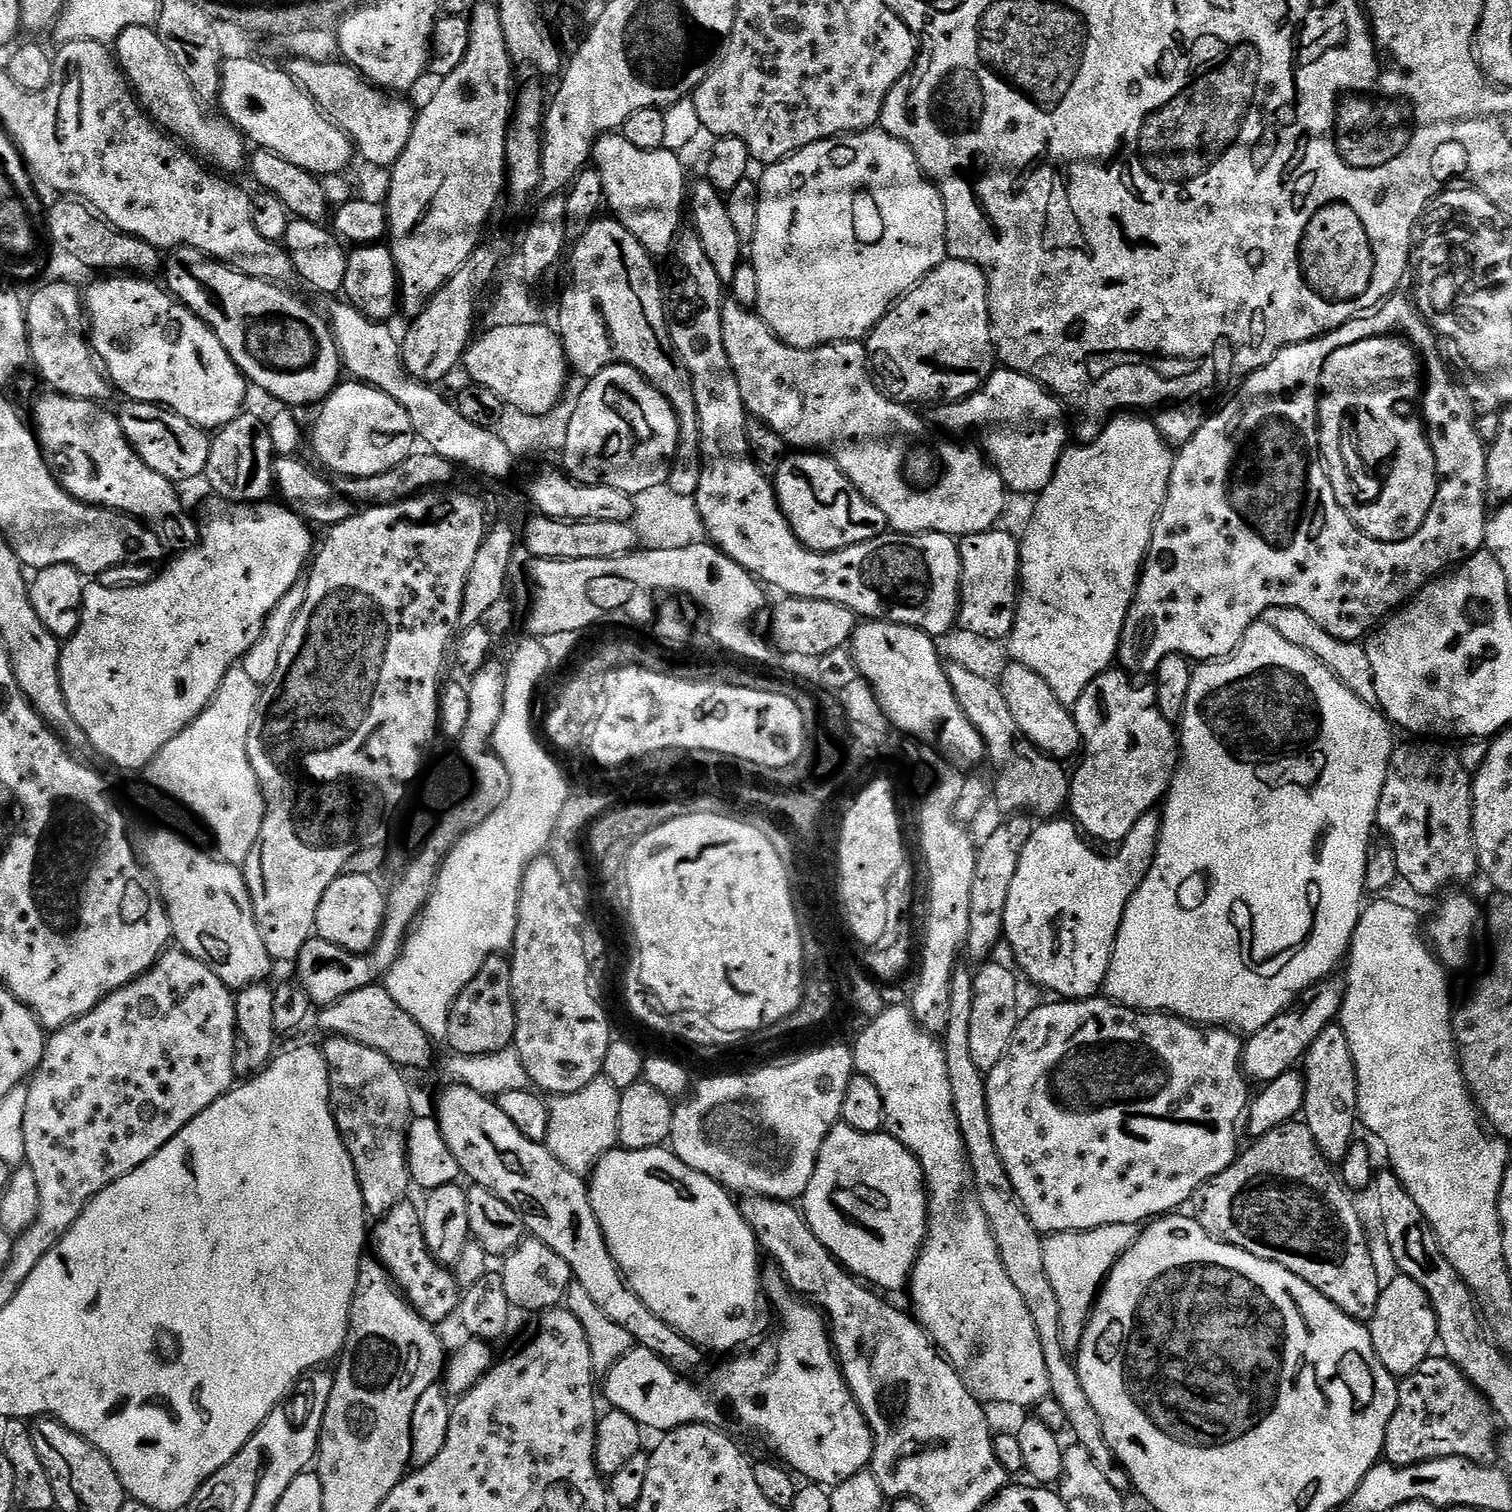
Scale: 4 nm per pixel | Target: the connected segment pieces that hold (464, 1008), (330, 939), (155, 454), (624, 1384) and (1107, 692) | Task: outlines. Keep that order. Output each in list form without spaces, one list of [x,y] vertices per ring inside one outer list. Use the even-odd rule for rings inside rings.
[[[497,954],[488,959],[478,970],[478,974],[458,994],[452,1004],[448,1023],[447,1047],[456,1051],[460,1058],[470,1056],[492,1056],[505,1048],[513,1047],[516,1039],[516,1011],[512,997],[512,965],[503,955]]]
[[[342,874],[322,894],[322,902],[318,902],[315,935],[325,944],[333,944],[347,952],[367,954],[380,936],[384,925],[385,889],[375,884],[372,876]]]
[[[128,400],[125,405],[118,412],[120,425],[130,446],[140,455],[142,462],[150,466],[150,470],[158,470],[158,474],[173,482],[205,475],[212,445],[205,429],[197,428],[186,422],[186,418],[174,414],[168,408],[161,408],[159,404],[140,404],[136,400]]]
[[[783,1283],[780,1284],[774,1285],[772,1292],[770,1288],[770,1300],[774,1305],[775,1315],[776,1312],[780,1315],[780,1333],[777,1336],[769,1335],[757,1352],[726,1361],[713,1374],[708,1392],[695,1388],[688,1381],[691,1379],[671,1368],[660,1356],[634,1346],[603,1377],[602,1396],[603,1399],[604,1396],[608,1399],[607,1407],[622,1414],[630,1414],[630,1418],[634,1418],[641,1429],[653,1428],[656,1434],[663,1434],[687,1424],[723,1425],[724,1407],[728,1404],[733,1418],[740,1423],[741,1430],[757,1436],[774,1455],[785,1460],[781,1461],[797,1477],[805,1476],[805,1481],[821,1486],[835,1486],[865,1471],[872,1463],[872,1431],[867,1418],[852,1399],[852,1391],[840,1372],[825,1317],[811,1303],[793,1294]]]
[[[1123,670],[1103,672],[1094,678],[1094,682],[1090,682],[1090,686],[1086,686],[1086,690],[1082,690],[1082,698],[1078,698],[1071,709],[1077,734],[1082,741],[1082,751],[1079,753],[1080,765],[1070,772],[1066,804],[1069,809],[1072,807],[1071,819],[1093,841],[1101,840],[1113,846],[1123,844],[1144,813],[1165,799],[1170,783],[1168,759],[1171,756],[1173,759],[1176,744],[1173,725],[1156,705],[1155,687],[1151,683],[1135,684],[1132,680],[1135,679]]]

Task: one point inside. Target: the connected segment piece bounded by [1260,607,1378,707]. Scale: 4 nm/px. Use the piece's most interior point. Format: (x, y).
(1348, 660)

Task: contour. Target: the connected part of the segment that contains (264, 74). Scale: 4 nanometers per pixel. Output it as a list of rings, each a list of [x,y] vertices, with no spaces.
[[[256,58],[227,61],[223,65],[218,104],[224,107],[228,123],[243,132],[251,143],[253,140],[257,149],[278,154],[317,178],[343,173],[352,156],[354,160],[347,134],[320,111],[287,71],[279,72]]]

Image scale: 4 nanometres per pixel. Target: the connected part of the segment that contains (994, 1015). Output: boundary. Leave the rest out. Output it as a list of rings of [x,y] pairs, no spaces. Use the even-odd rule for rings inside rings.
[[[981,963],[977,967],[980,969],[975,969],[972,978],[974,1002],[970,1006],[970,1055],[974,1057],[974,1066],[985,1074],[1002,1062],[1022,1019],[1020,1004],[1016,1001],[1017,973],[1004,964],[992,963]]]

